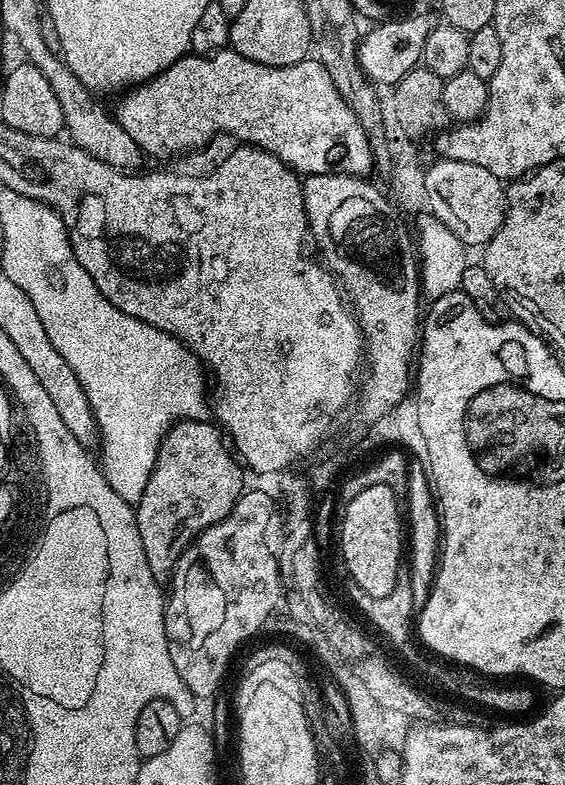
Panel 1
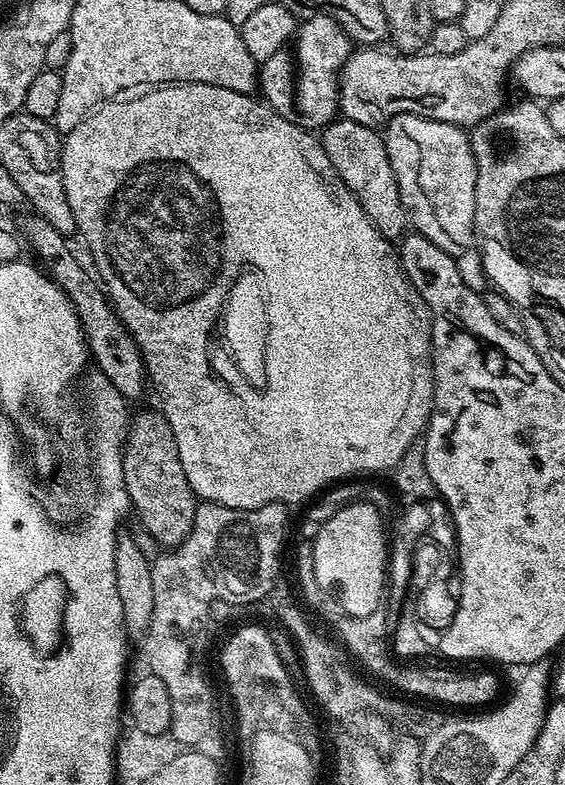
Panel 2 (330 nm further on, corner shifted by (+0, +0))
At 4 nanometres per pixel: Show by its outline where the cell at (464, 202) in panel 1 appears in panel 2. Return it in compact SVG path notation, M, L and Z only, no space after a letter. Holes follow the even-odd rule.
M398 114L387 121L382 135L411 227L419 235L430 238L434 246L446 250L446 254L457 257L469 251L473 247L476 231L474 226L476 163L469 133L456 124L438 122L418 114Z

